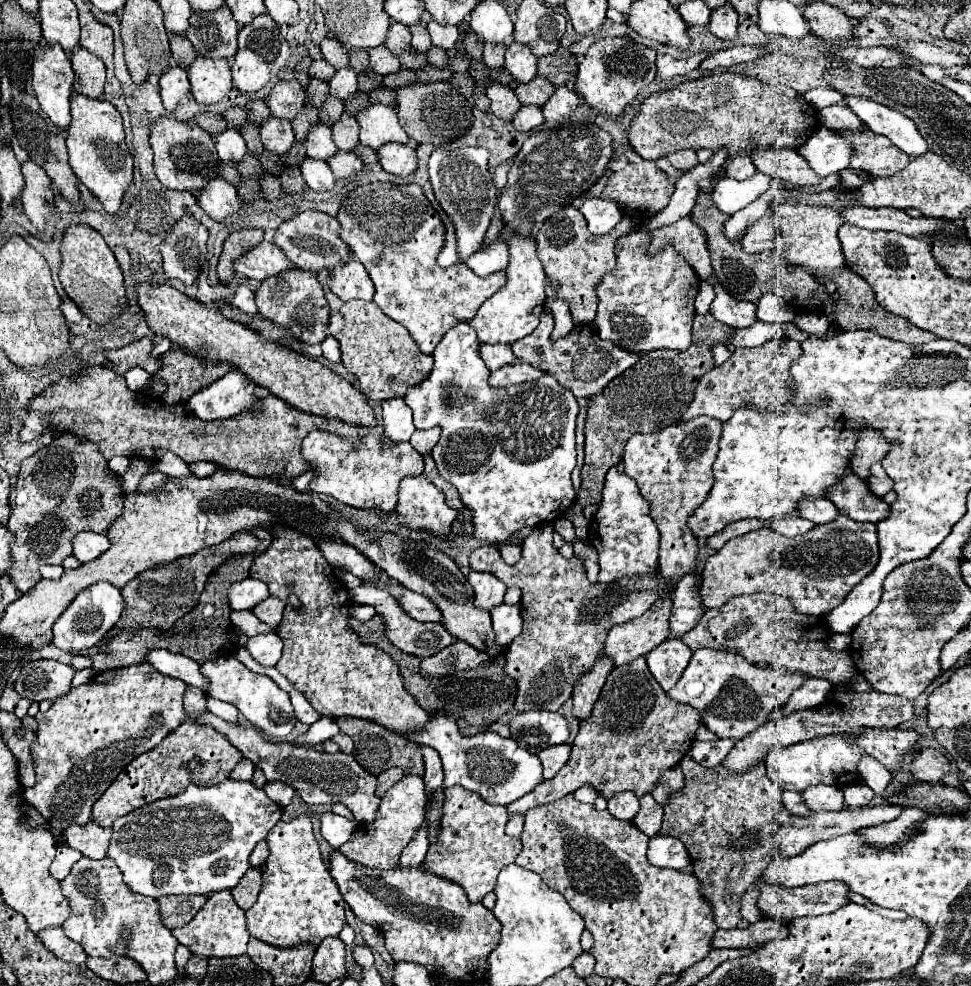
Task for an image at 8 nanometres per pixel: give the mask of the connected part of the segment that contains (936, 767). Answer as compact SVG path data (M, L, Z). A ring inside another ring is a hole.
M924 748L916 754L910 772L924 782L940 782L950 772L950 760L938 748Z

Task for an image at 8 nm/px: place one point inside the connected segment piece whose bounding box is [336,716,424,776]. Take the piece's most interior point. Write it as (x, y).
(377, 749)

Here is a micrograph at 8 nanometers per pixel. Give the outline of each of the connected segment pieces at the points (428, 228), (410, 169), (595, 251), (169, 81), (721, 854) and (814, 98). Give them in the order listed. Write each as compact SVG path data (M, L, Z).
M374 182L368 186L360 186L344 198L336 218L342 224L342 240L346 240L346 244L352 248L354 258L364 264L376 286L376 294L372 300L386 316L394 318L410 332L424 354L432 354L442 336L458 320L472 320L482 302L506 282L504 272L490 274L488 278L478 278L468 266L440 268L436 264L436 254L444 244L444 224L418 184L396 186L390 182Z
M386 144L382 146L382 150L378 150L378 158L380 158L380 164L386 172L394 174L394 176L410 176L418 170L418 156L416 156L416 150L410 148L408 144L402 146L402 144Z
M566 206L566 210L550 216L546 224L536 234L538 242L538 258L550 276L550 280L558 286L558 298L566 300L570 306L570 314L574 318L576 326L588 324L596 318L598 308L598 296L596 288L602 282L604 274L612 272L616 268L616 240L628 232L634 230L634 224L628 218L622 218L622 222L604 236L594 236L586 228L586 220L574 206Z
M172 66L162 78L160 78L160 96L168 112L174 112L184 100L190 96L190 80L186 70L180 66Z
M684 756L680 766L686 786L672 794L662 806L664 820L658 834L684 842L694 872L706 882L706 894L710 894L718 928L736 928L738 922L742 922L740 904L744 892L756 884L774 860L802 854L802 850L820 840L890 822L902 812L902 806L882 804L858 810L846 808L834 814L810 812L808 816L794 816L784 808L780 788L766 778L764 766L756 766L746 774L734 774L722 764L708 770L690 756Z
M814 88L814 90L804 94L804 100L810 106L814 106L816 110L822 110L826 106L834 106L834 104L842 102L844 96L840 92L836 92L836 90L832 90L832 88Z

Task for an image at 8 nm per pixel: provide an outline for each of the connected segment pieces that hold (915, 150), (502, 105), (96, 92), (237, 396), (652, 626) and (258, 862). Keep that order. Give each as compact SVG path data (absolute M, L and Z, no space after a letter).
M846 98L846 106L874 132L882 134L892 140L894 146L898 146L902 152L906 152L910 158L922 156L928 152L928 142L918 132L916 124L906 118L904 114L890 110L884 104L878 104L868 98Z
M490 84L488 90L486 90L486 96L492 102L492 112L498 118L506 120L506 122L512 122L514 114L522 108L522 104L518 102L516 94L510 88L502 86L502 84Z
M80 48L74 50L70 56L76 80L74 90L88 98L102 98L104 82L106 82L106 68L98 56Z
M232 370L210 386L200 388L196 394L192 394L184 408L188 414L194 414L202 420L230 418L254 406L254 402L260 398L258 394L254 394L254 390L254 382L246 380L242 372Z
M662 594L650 606L650 610L646 610L642 616L626 622L626 624L618 624L608 632L602 656L610 658L614 662L614 666L622 666L622 664L634 662L640 656L646 656L650 650L654 650L656 646L660 646L668 638L668 634L670 634L670 628L668 628L670 614L672 614L672 598L668 594Z
M260 840L260 842L256 844L256 848L252 850L252 854L250 854L250 866L252 866L252 868L264 866L266 860L268 860L268 856L270 856L268 844L266 844L266 840Z

